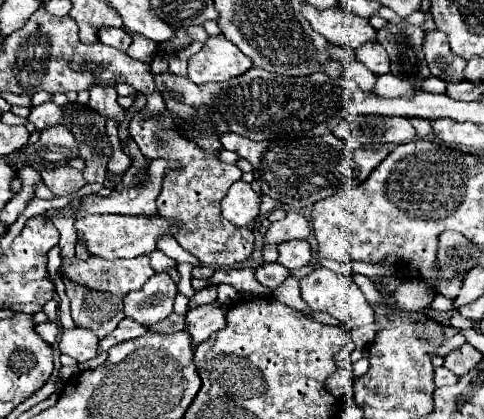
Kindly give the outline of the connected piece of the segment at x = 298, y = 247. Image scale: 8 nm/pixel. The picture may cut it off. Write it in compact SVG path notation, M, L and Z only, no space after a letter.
M294 240L294 242L282 242L278 246L280 250L280 258L278 262L282 266L286 266L288 270L306 266L312 260L312 252L310 252L310 244L308 240Z

